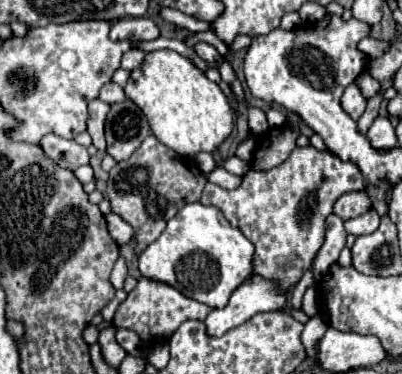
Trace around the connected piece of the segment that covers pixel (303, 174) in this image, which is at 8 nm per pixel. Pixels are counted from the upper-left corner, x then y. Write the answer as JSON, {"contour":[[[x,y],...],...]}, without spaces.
{"contour":[[[308,146],[294,148],[282,166],[266,174],[250,170],[236,190],[224,190],[208,182],[200,202],[220,208],[226,220],[256,246],[254,274],[274,278],[288,290],[310,268],[314,250],[322,246],[322,234],[326,232],[324,220],[332,212],[334,202],[352,188],[366,190],[362,172],[354,162],[342,162],[330,152]]]}

